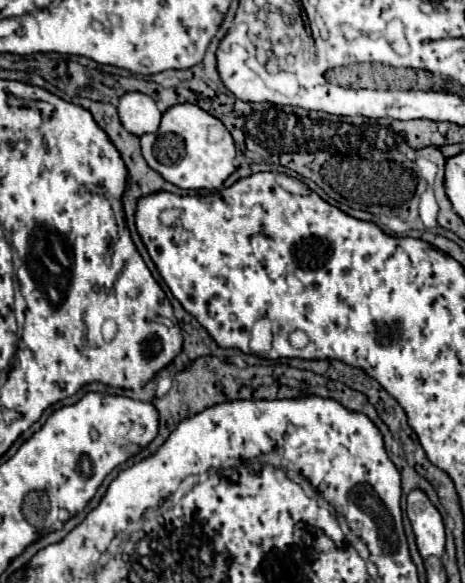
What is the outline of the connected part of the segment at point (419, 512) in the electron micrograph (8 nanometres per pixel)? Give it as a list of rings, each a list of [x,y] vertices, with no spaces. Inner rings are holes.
[[[419,489],[407,495],[407,517],[413,525],[418,550],[445,550],[443,521],[435,505]]]

